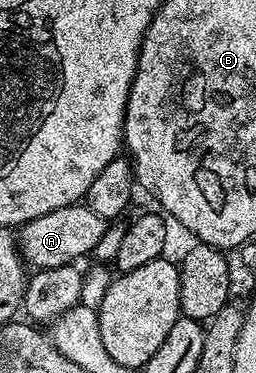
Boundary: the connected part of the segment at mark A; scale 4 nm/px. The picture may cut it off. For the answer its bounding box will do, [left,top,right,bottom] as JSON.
[17,204,108,269]

